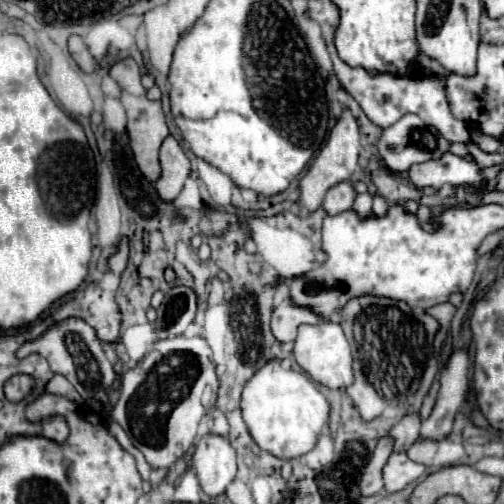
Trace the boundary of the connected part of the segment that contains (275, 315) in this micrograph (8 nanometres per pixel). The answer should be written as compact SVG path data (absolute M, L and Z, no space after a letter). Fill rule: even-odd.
M286 298L272 312L272 332L280 342L292 342L296 338L296 328L300 324L320 324L322 316L318 316L312 308L294 306L290 298Z

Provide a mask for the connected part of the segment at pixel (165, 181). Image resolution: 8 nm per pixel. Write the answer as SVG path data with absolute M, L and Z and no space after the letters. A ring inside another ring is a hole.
M168 136L160 148L160 166L162 176L156 182L156 190L162 200L172 202L180 194L184 180L190 174L190 160L172 136Z

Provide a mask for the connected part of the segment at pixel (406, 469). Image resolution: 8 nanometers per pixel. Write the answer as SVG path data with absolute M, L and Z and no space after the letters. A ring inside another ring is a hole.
M404 452L402 454L392 454L390 460L386 462L382 470L384 478L384 490L388 494L404 490L408 484L416 482L424 474L424 466L412 462Z

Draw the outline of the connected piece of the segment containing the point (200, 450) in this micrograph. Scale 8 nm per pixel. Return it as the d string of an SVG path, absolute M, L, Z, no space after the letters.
M206 434L194 448L194 472L208 496L220 496L236 478L236 454L228 438Z

